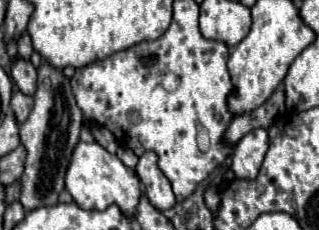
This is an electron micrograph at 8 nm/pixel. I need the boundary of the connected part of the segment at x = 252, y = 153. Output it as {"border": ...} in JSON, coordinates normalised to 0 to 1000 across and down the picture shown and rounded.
{"border":[[[793,561],[781,570],[743,630],[730,665],[730,752],[743,778],[799,778],[824,683],[843,639],[837,561]]]}

